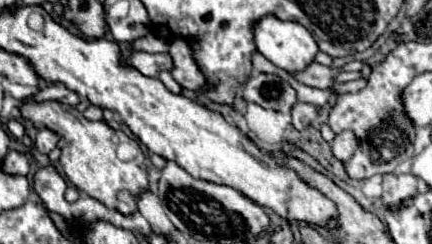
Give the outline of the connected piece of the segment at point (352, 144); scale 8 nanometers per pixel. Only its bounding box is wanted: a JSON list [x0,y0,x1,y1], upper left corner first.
[332,131,358,163]

